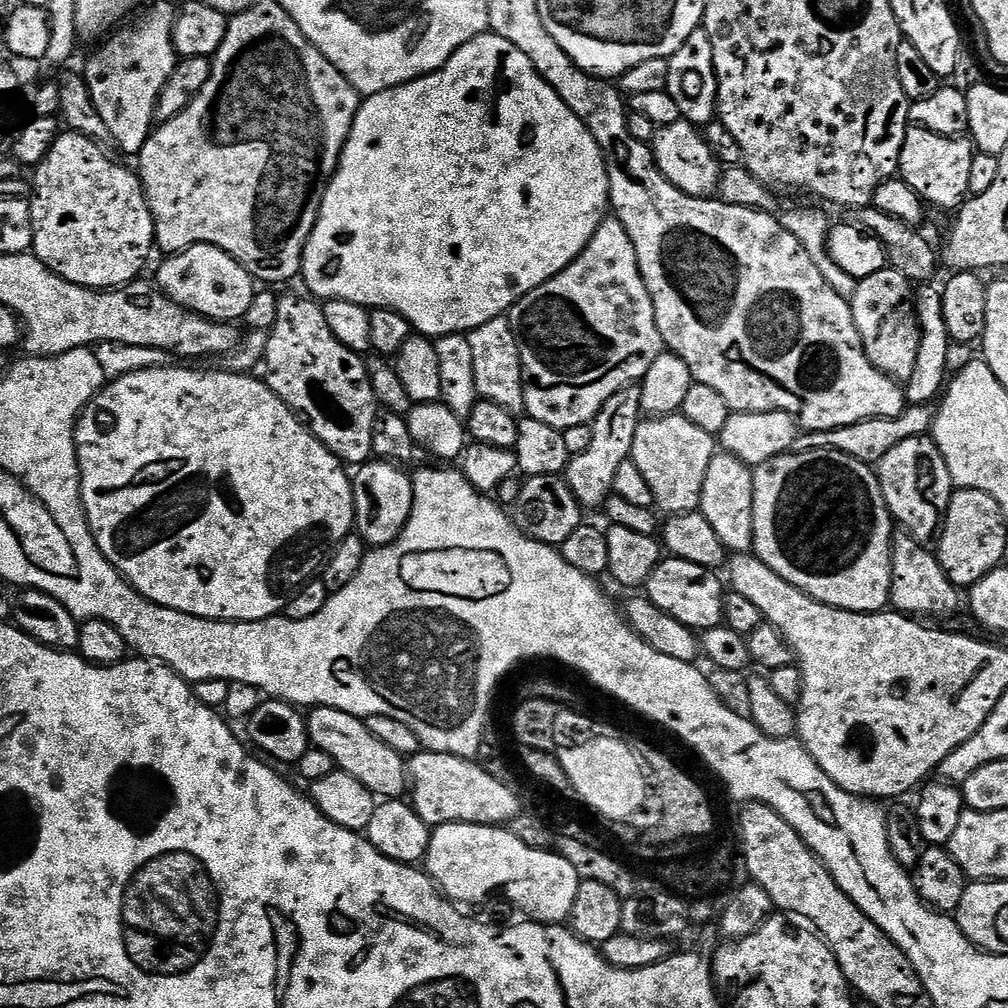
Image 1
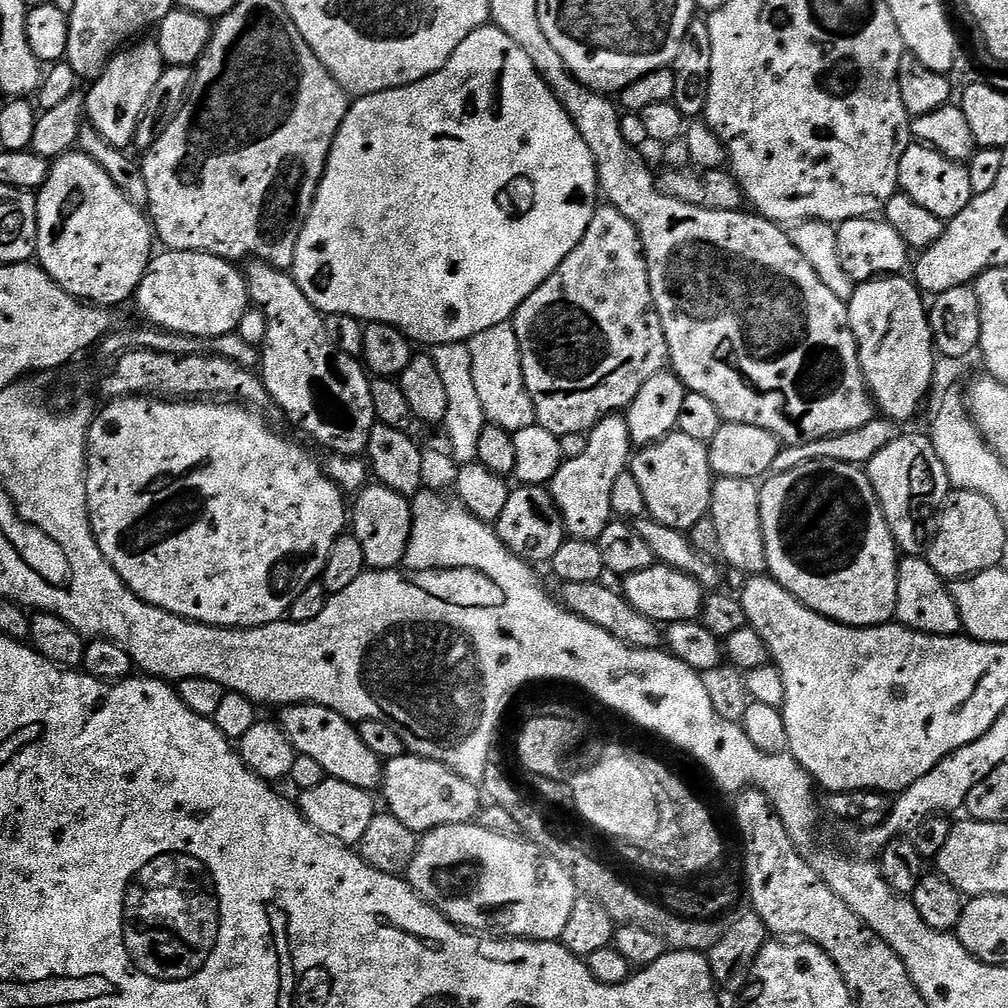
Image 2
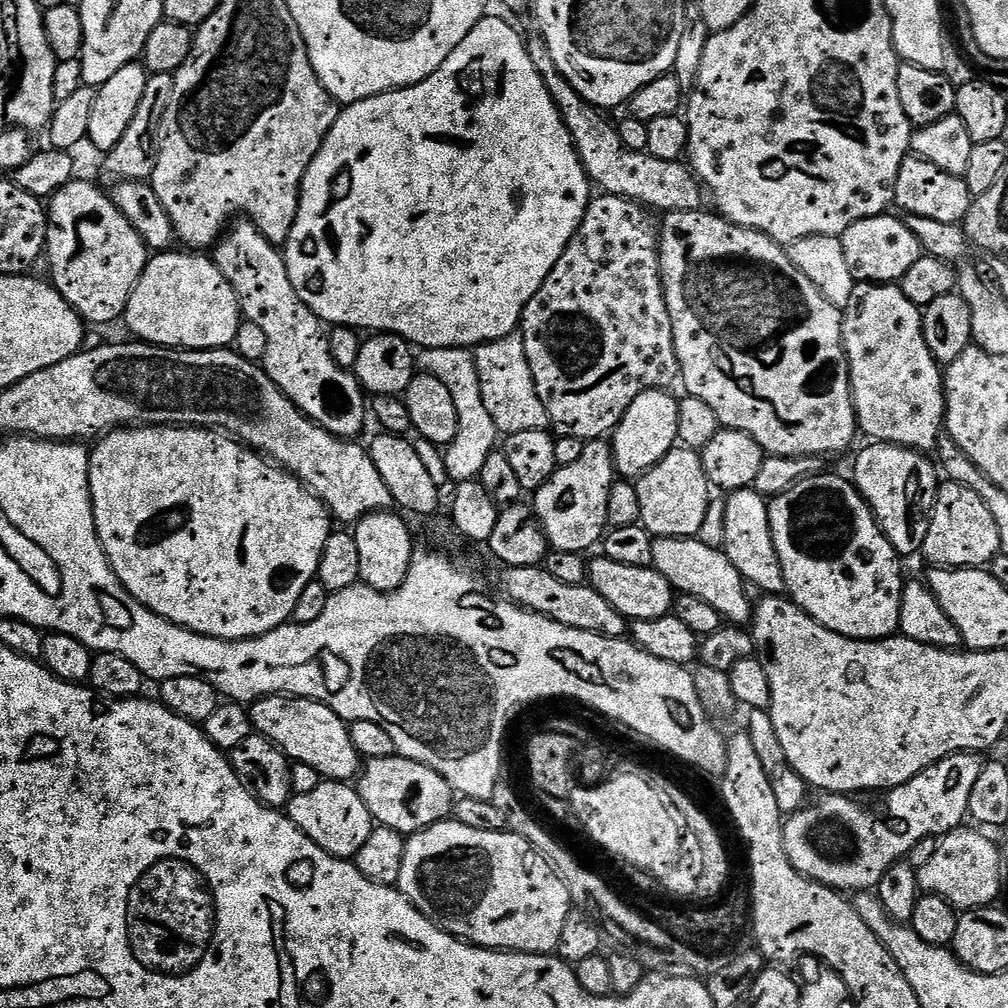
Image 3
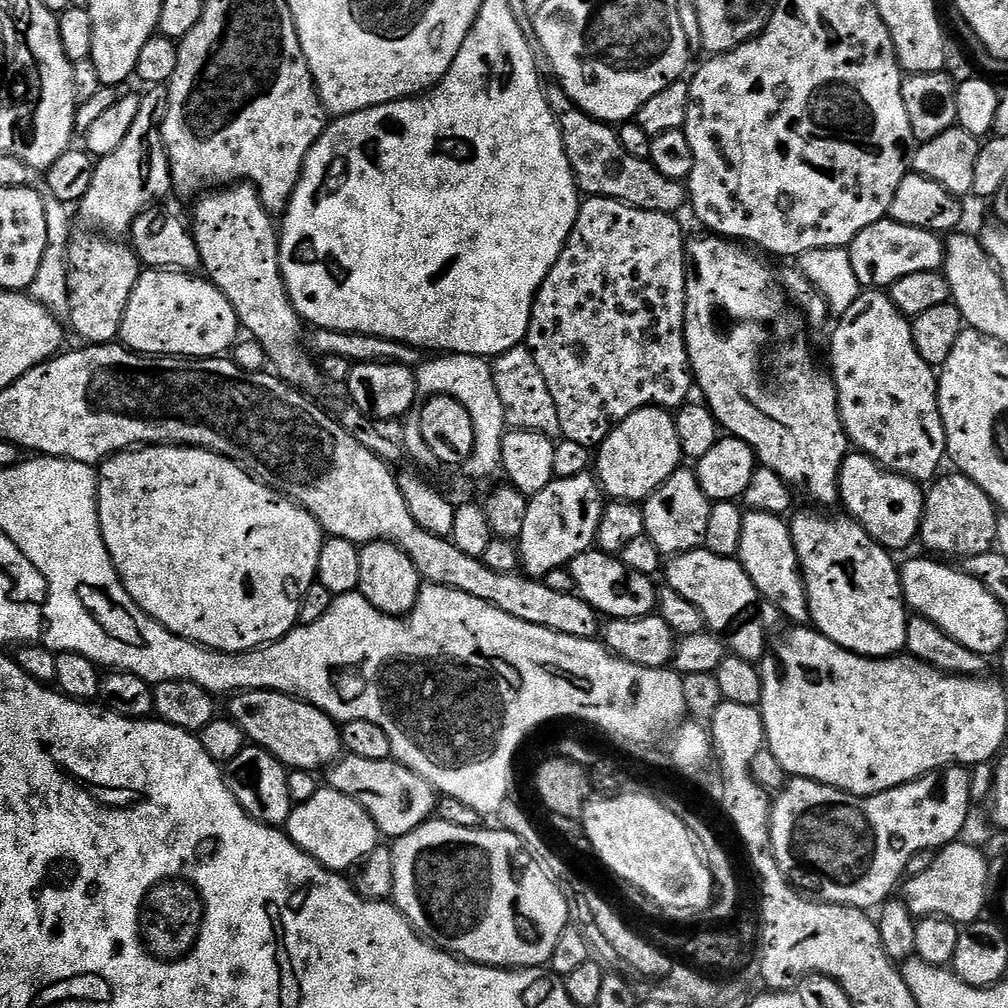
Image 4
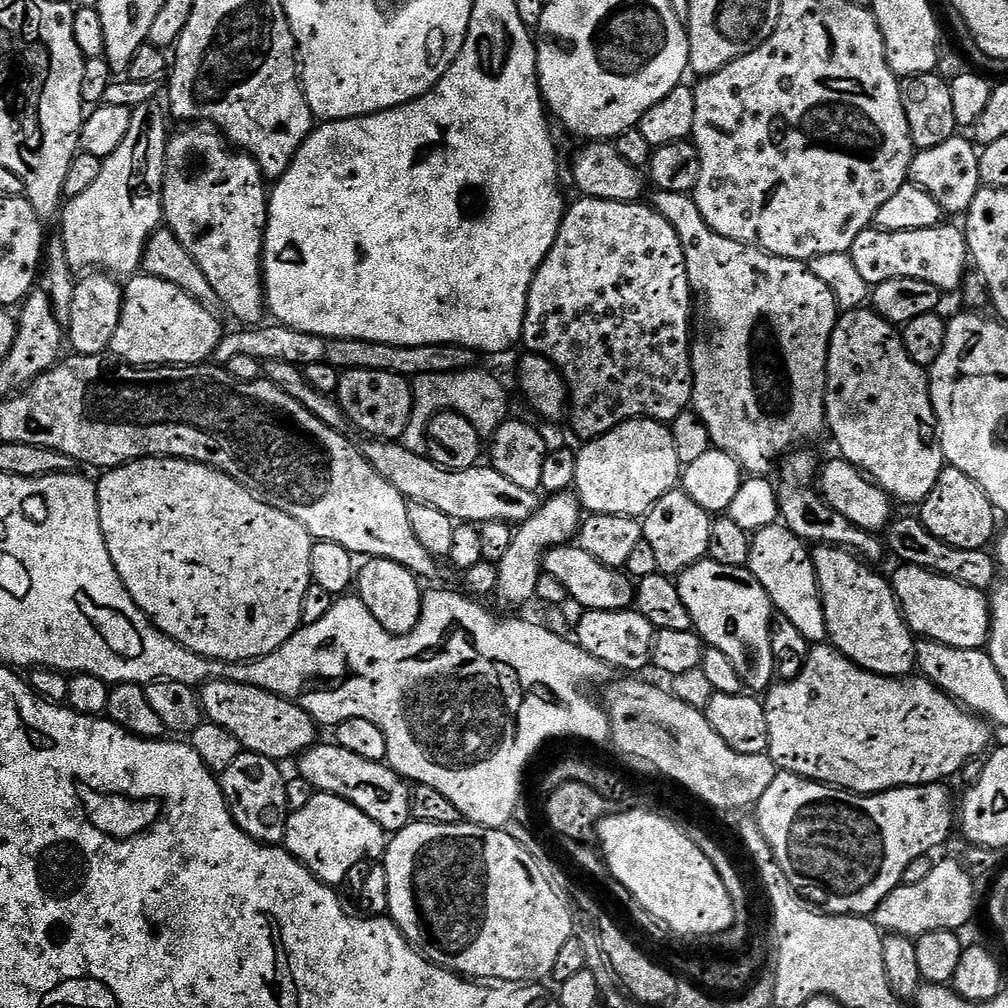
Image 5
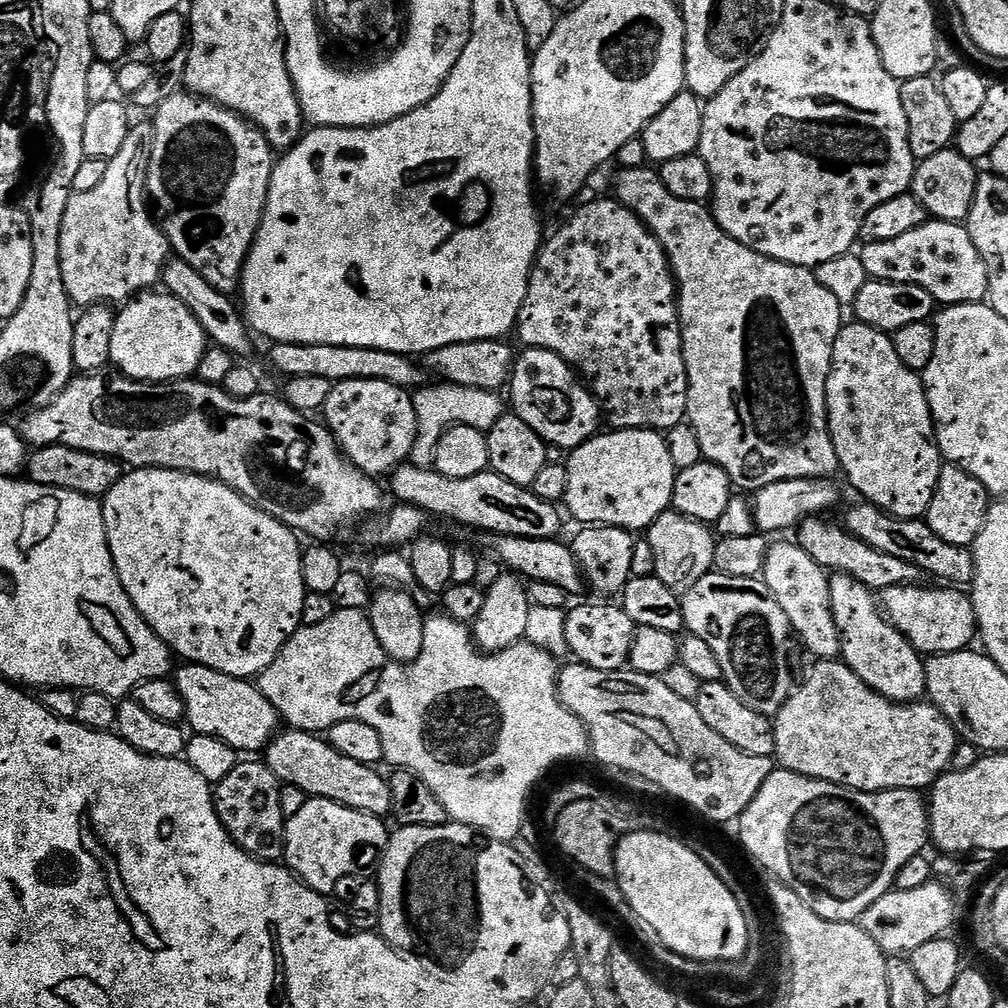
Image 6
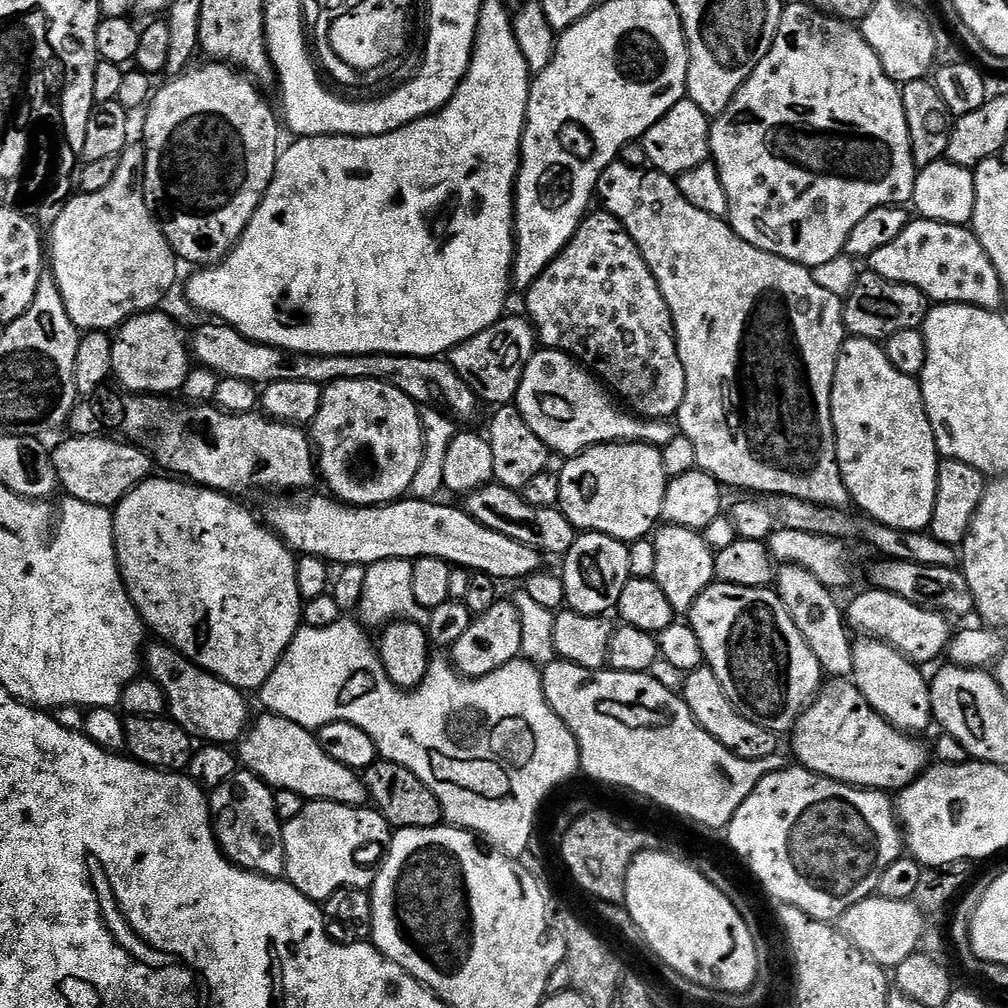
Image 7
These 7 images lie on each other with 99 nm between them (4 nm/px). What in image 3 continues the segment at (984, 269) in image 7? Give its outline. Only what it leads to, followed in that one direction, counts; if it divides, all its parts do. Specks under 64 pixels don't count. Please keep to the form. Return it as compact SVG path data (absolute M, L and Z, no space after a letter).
M885 214L866 218L862 222L854 222L850 230L840 237L842 251L846 254L846 262L850 266L850 274L854 274L857 282L865 284L890 284L904 279L906 270L918 262L922 249L918 238L910 234L907 223L899 215Z

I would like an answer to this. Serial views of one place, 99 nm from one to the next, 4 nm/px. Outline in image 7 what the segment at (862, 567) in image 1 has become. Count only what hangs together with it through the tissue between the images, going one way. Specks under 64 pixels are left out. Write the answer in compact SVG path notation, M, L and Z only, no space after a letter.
M860 638L852 645L854 650L854 670L850 677L858 690L862 690L862 698L870 702L870 706L886 722L890 722L900 732L924 734L928 727L933 727L932 707L930 706L929 677L923 676L921 665L913 664L896 648L884 644L880 640Z

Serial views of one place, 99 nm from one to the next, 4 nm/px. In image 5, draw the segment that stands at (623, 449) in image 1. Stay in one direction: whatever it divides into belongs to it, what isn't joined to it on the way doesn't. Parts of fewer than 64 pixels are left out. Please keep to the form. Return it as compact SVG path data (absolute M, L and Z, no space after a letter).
M575 491L554 492L547 497L548 501L541 503L536 509L536 513L531 516L526 523L519 525L513 531L512 541L506 549L506 554L502 557L502 562L496 565L498 570L498 586L494 593L495 599L500 599L508 608L516 608L519 604L524 604L527 600L530 602L536 600L536 587L538 586L538 578L542 574L542 565L544 555L551 550L563 544L575 541L580 531L580 522L582 519L582 509L580 507L580 498Z

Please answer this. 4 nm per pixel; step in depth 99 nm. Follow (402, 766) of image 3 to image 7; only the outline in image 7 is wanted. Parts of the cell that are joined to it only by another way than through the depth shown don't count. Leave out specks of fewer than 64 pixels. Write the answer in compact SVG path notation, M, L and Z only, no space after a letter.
M265 711L263 715L251 721L250 727L238 741L238 760L247 771L253 772L269 788L281 792L293 792L306 802L325 800L345 804L351 808L359 808L369 803L368 791L361 773L350 766L342 766L342 762L334 762L334 758L330 758L330 754L322 750L319 735L313 729L298 726L298 722L290 722L290 718L275 716L270 711Z

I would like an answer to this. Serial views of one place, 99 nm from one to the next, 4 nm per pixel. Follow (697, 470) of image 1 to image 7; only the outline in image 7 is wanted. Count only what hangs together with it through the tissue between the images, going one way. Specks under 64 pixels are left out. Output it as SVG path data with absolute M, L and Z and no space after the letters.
M665 523L655 529L651 537L655 551L654 578L662 591L666 593L666 599L670 606L674 606L677 614L691 613L694 602L702 590L706 590L716 580L716 558L703 535L697 529L683 528Z

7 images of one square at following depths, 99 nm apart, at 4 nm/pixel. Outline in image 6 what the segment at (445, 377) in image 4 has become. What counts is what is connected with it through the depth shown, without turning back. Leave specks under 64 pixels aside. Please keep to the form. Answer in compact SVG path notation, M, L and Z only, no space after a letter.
M432 382L423 388L415 389L412 401L416 411L416 437L410 457L411 463L420 468L431 469L442 434L456 424L477 428L479 432L487 434L494 422L498 422L498 418L506 414L506 400L500 395L499 391L491 392L474 386L458 386L447 382Z

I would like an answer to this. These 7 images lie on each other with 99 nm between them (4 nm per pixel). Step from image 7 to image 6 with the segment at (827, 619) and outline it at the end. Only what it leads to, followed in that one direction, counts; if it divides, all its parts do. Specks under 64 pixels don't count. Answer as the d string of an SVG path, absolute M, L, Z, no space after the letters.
M780 538L777 542L769 543L768 553L766 554L766 562L764 563L764 571L762 579L764 585L770 590L770 594L774 594L774 602L778 602L778 606L782 606L782 610L786 613L786 618L790 622L795 639L804 643L804 648L810 655L816 656L817 661L834 660L840 656L840 635L838 634L838 626L834 622L834 610L832 609L832 599L830 598L830 576L822 567L818 566L818 562L814 562L814 558L810 558L810 554L806 554L806 550L800 548L799 543L792 544L788 538Z

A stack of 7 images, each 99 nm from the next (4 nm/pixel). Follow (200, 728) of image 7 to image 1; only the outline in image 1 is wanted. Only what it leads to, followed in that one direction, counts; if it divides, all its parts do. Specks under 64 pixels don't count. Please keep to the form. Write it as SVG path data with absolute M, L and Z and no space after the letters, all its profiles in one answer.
M313 708L307 713L308 739L311 747L330 754L334 758L337 769L350 778L358 778L366 790L370 790L377 798L400 798L409 787L408 770L405 757L399 756L386 742L381 742L370 734L367 723L354 714L346 714L346 710L333 708Z

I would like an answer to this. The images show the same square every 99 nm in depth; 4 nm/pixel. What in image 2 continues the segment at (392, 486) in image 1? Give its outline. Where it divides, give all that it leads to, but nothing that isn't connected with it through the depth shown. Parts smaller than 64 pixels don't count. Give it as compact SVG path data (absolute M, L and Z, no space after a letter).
M379 482L369 483L355 493L350 504L350 532L362 546L365 565L381 572L396 568L408 549L412 537L412 506L409 497L398 494Z

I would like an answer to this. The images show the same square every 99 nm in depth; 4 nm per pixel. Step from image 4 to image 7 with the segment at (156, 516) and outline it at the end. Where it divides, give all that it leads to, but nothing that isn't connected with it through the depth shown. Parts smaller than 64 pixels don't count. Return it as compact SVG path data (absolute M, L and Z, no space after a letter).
M149 478L144 480L137 488L130 490L130 494L126 494L126 498L122 498L122 502L116 505L114 511L112 512L112 525L114 526L114 542L116 543L116 561L120 567L120 576L124 579L124 588L128 592L128 599L132 601L133 606L138 610L141 620L144 621L145 625L149 629L152 628L157 632L159 639L165 644L171 644L176 651L182 653L187 660L192 660L198 665L202 670L206 670L210 674L214 674L218 678L222 678L226 682L230 682L230 686L239 688L245 693L251 694L255 693L260 687L266 682L266 678L270 678L270 674L274 670L274 666L278 666L278 662L282 658L282 654L290 646L290 642L294 638L294 634L302 626L302 601L300 598L300 591L298 590L298 578L296 577L296 561L297 557L294 555L291 548L276 535L275 532L269 530L259 519L256 520L239 504L239 499L233 498L231 495L216 492L212 488L206 488L203 486L197 486L191 482L181 482L176 478L164 478L168 480L156 480L157 478Z

